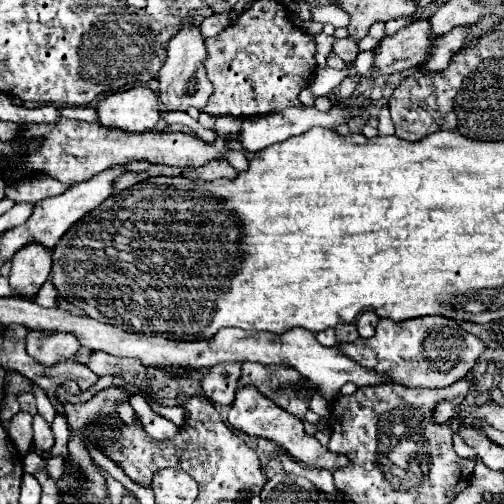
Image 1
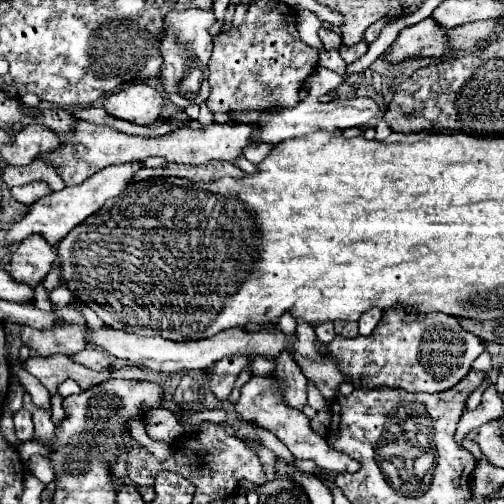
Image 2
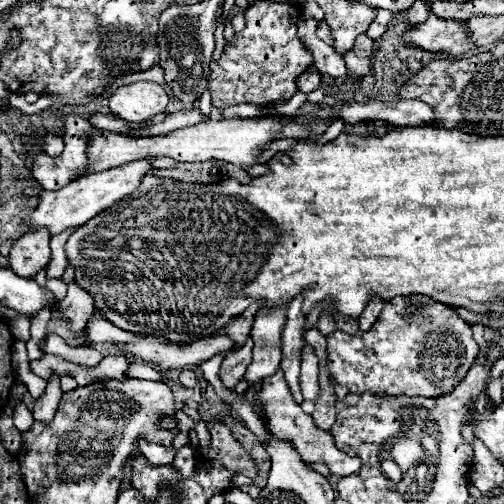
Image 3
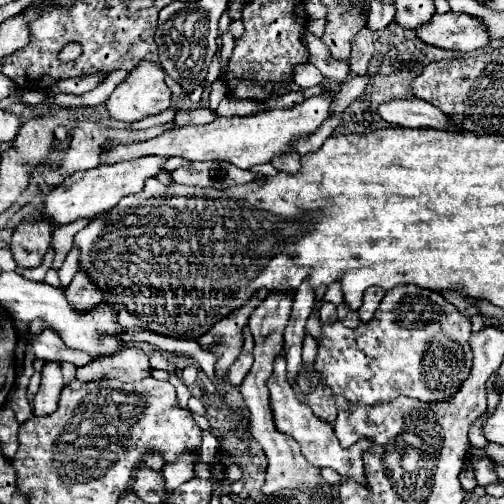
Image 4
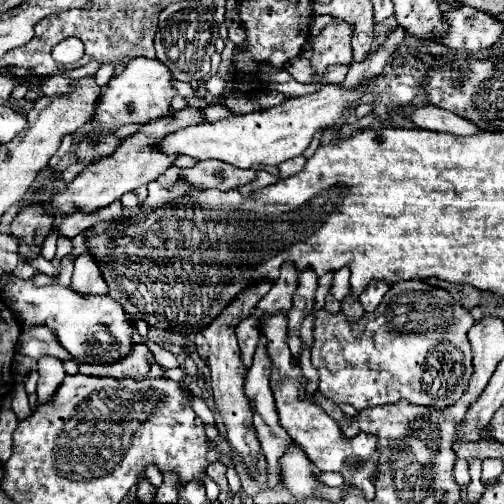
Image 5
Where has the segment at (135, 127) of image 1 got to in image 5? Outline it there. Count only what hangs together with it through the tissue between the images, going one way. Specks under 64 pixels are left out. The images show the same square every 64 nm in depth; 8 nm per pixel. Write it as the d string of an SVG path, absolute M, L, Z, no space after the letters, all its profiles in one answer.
M132 58L124 72L110 78L110 82L104 86L104 92L96 104L96 114L88 122L92 130L86 134L106 134L114 132L120 126L126 124L146 124L150 120L162 118L170 112L170 102L178 94L172 86L172 72L158 60L158 58Z

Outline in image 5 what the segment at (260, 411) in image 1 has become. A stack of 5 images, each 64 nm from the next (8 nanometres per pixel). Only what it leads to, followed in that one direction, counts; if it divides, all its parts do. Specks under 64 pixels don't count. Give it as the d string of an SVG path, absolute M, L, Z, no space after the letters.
M286 312L266 314L262 318L260 330L262 330L264 338L268 340L266 350L272 360L270 388L272 388L274 400L276 400L276 410L278 410L282 428L292 436L292 440L302 444L304 452L308 452L308 458L312 460L312 464L316 464L318 470L342 474L348 486L356 486L358 490L364 492L364 496L372 498L374 496L374 480L372 478L378 476L378 458L380 458L380 452L376 446L376 442L378 442L376 436L360 432L354 438L346 438L342 434L338 422L332 420L318 402L314 402L314 396L310 392L306 392L306 378L302 374L300 362L292 356L292 352L288 348L288 316L286 316Z

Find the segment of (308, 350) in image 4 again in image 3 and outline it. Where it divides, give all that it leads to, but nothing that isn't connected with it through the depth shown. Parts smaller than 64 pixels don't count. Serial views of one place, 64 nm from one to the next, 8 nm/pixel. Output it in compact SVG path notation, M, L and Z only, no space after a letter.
M310 344L304 346L302 350L302 374L300 374L300 388L302 396L306 400L316 400L318 398L318 356Z

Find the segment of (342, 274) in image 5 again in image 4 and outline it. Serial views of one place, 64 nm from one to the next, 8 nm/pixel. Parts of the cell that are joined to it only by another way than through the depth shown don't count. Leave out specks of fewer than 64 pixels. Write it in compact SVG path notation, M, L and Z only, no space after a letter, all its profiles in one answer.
M336 280L328 286L326 294L324 294L324 302L334 302L334 304L340 304L344 300L344 294L342 294L342 282Z

